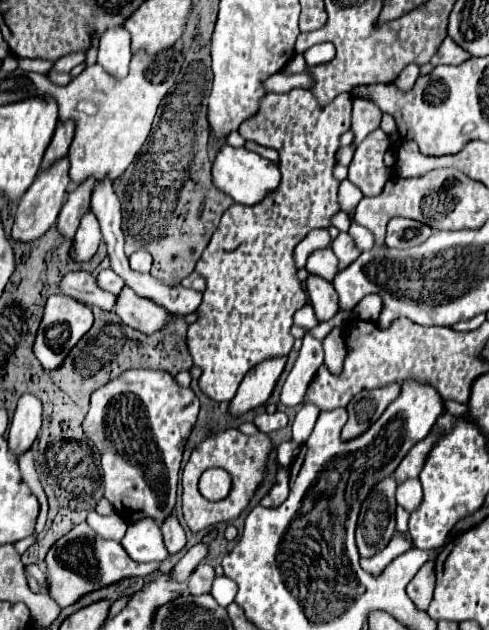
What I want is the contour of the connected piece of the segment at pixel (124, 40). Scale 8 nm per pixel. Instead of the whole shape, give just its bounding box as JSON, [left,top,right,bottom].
[97,28,131,78]

